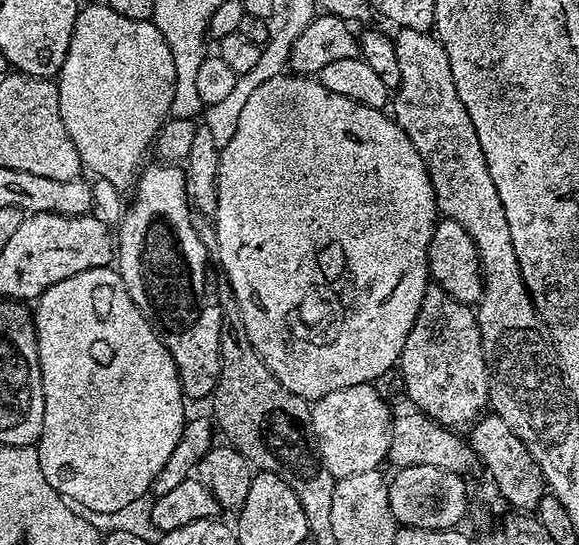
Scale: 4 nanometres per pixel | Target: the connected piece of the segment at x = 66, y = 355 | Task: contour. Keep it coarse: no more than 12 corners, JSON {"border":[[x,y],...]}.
{"border":[[114,268],[33,309],[49,487],[148,496],[183,434],[173,355]]}

